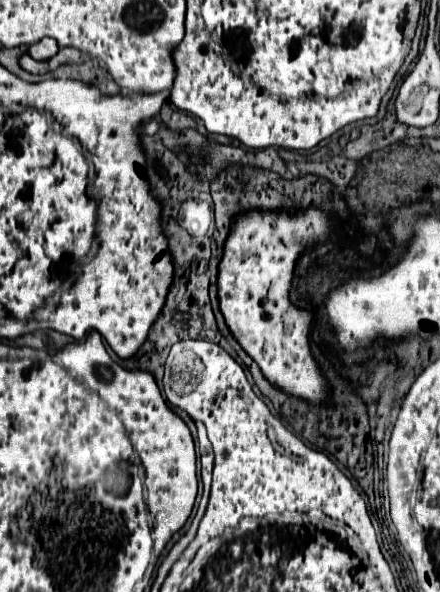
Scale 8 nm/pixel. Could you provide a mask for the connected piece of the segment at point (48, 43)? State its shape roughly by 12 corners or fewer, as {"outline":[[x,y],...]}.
{"outline":[[43,38],[29,46],[37,60],[49,60],[57,54],[55,38]]}

